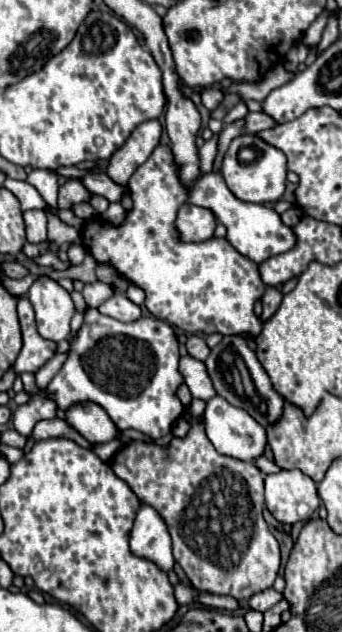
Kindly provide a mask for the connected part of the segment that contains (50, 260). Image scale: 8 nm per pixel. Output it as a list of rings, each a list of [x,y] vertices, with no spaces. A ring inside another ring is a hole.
[[[47,251],[47,253],[43,253],[43,255],[39,255],[39,257],[35,257],[33,259],[37,265],[51,265],[51,267],[55,267],[55,269],[67,269],[71,263],[63,263],[63,261],[59,261],[59,257],[57,255],[53,255],[51,251]]]

